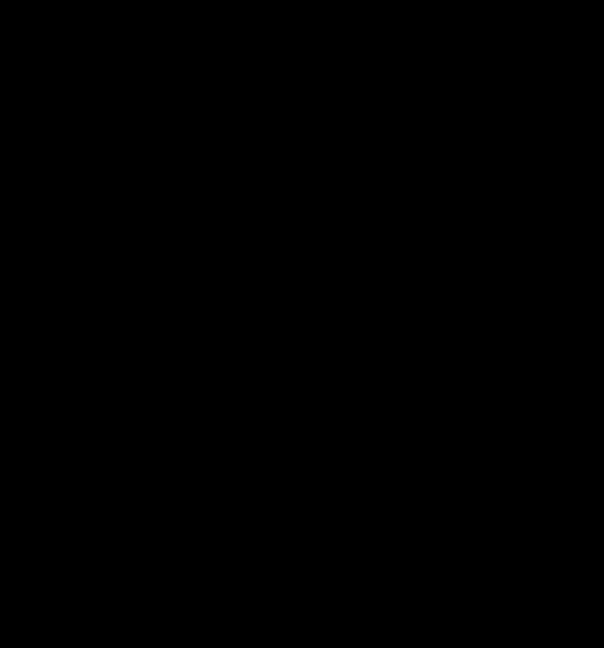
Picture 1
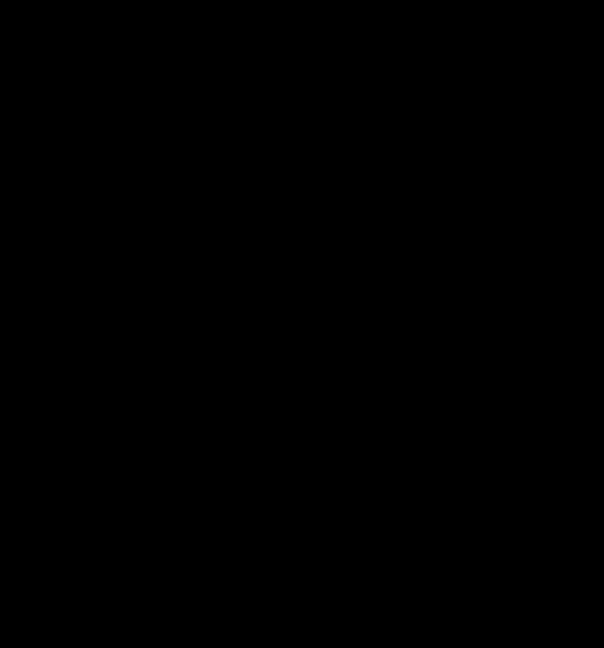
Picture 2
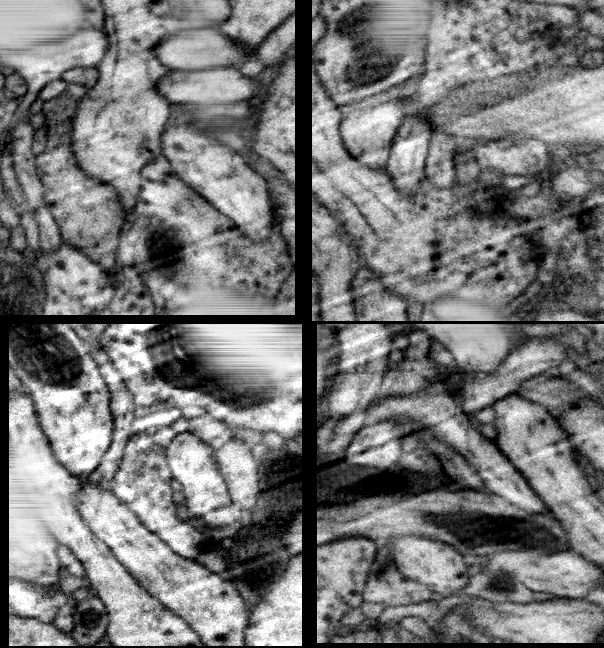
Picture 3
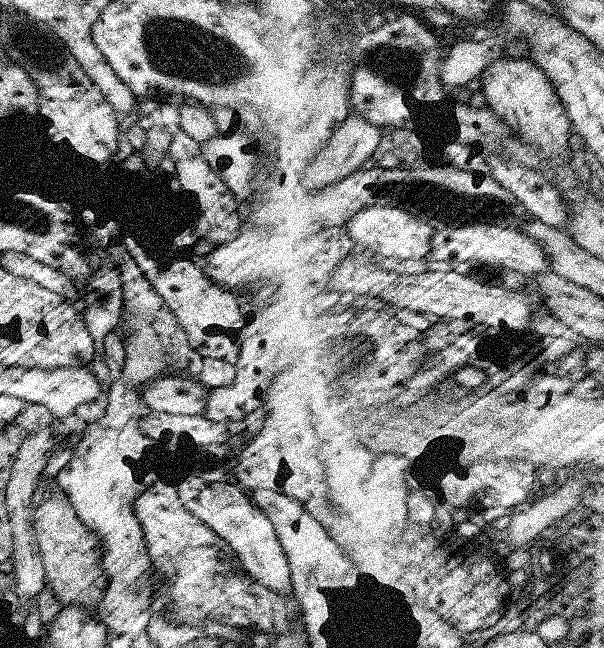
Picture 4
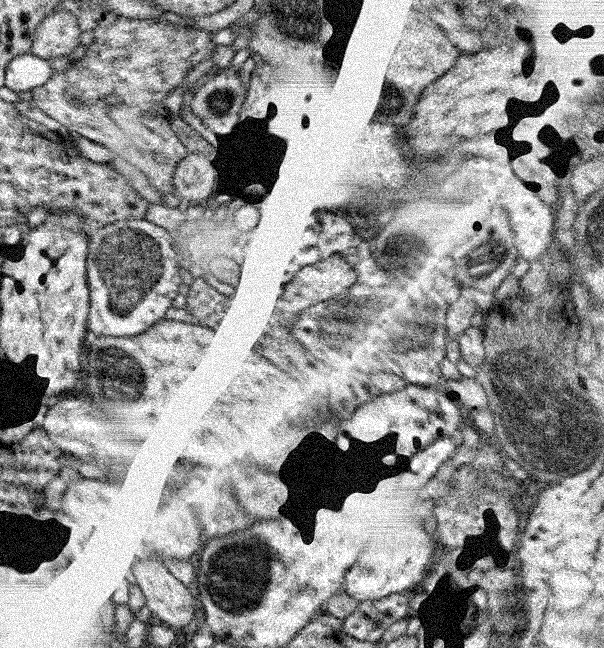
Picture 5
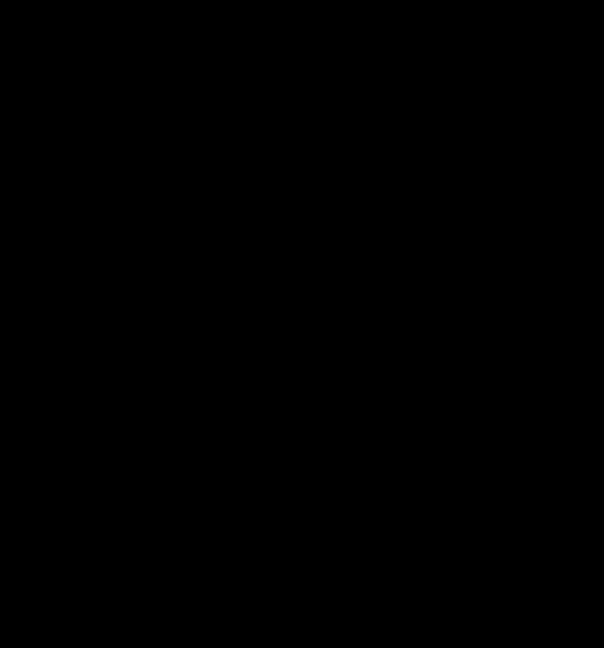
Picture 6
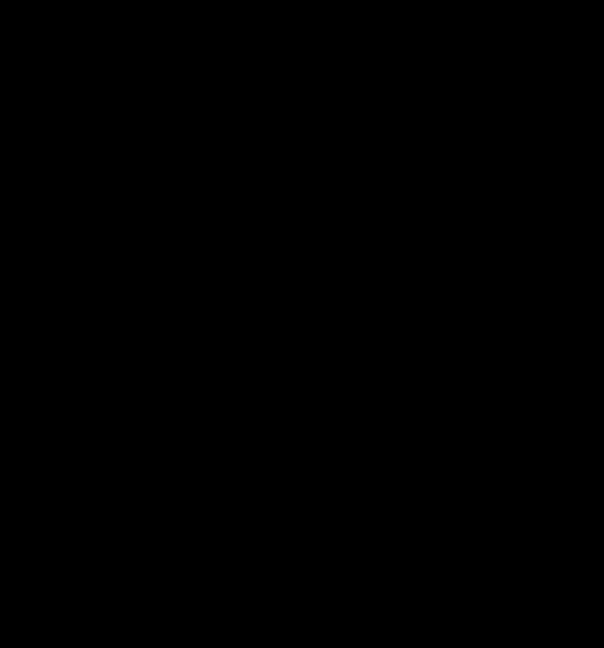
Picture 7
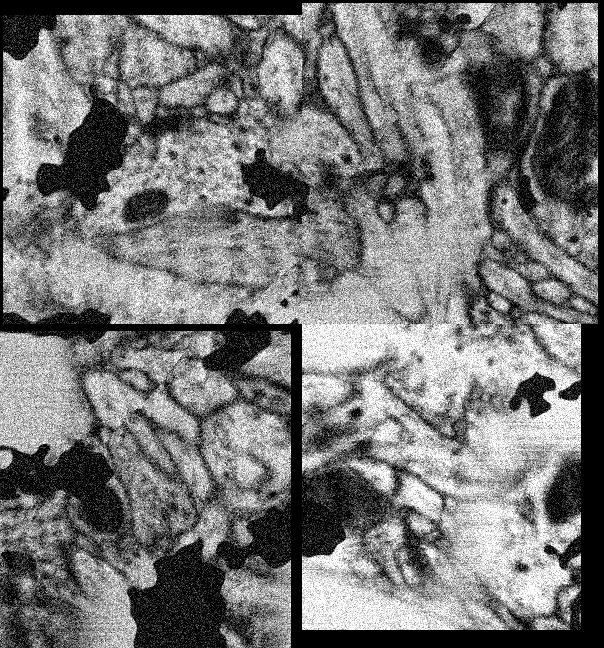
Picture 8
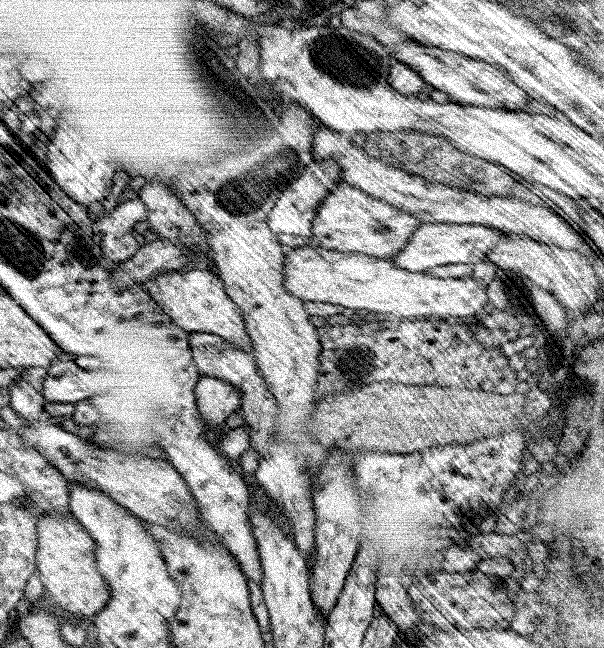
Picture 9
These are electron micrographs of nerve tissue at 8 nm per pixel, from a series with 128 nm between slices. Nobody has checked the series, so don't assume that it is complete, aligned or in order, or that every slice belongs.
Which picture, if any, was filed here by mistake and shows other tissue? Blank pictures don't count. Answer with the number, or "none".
5

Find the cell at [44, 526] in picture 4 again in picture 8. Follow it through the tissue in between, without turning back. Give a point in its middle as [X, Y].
[581, 31]

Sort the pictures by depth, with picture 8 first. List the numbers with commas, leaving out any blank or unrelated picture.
8, 9, 4, 3

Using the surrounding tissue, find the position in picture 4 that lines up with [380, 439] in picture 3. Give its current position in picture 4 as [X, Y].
[365, 117]

